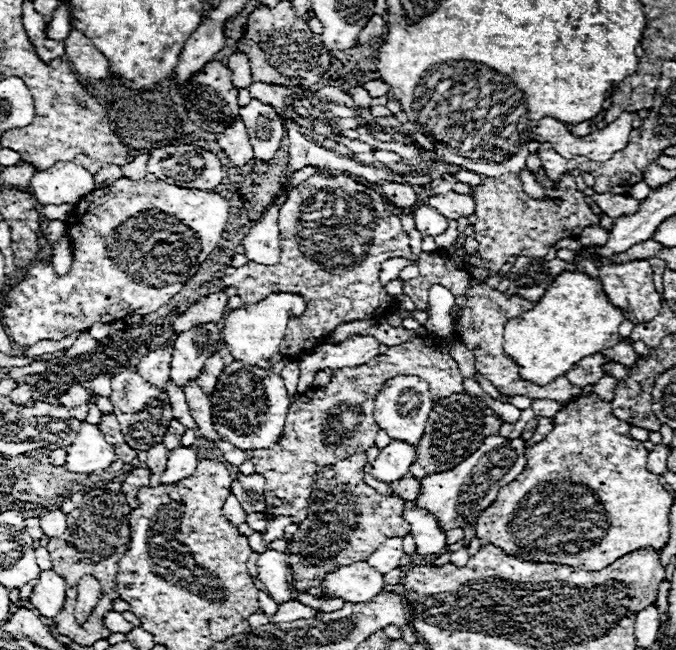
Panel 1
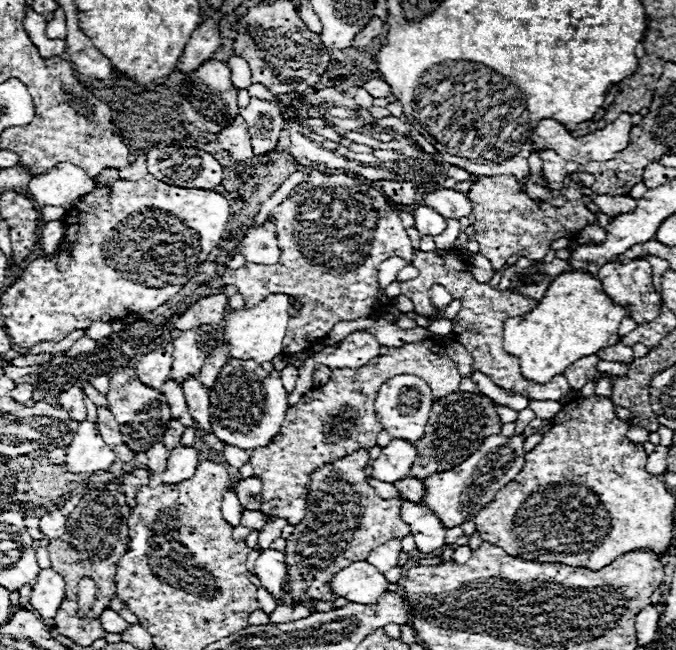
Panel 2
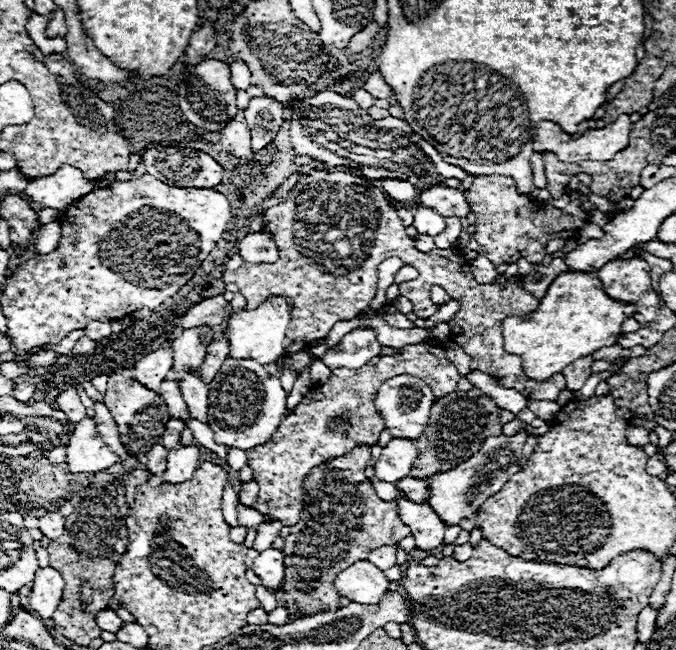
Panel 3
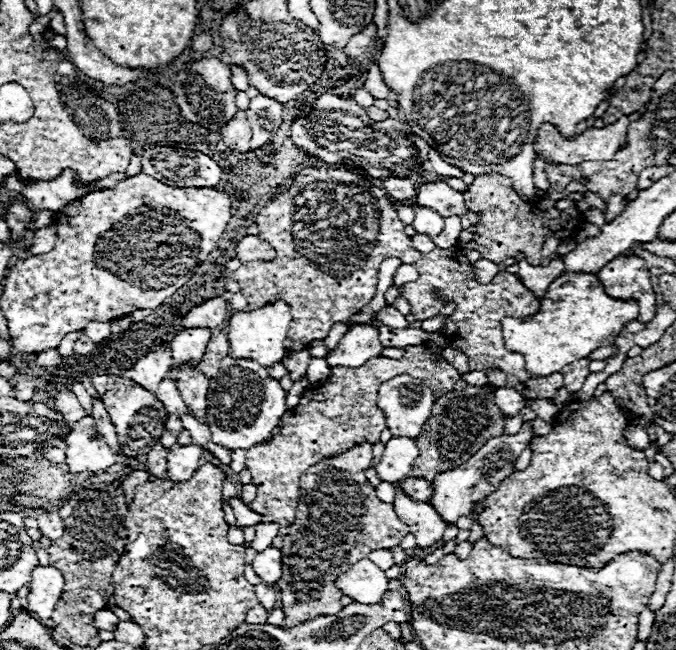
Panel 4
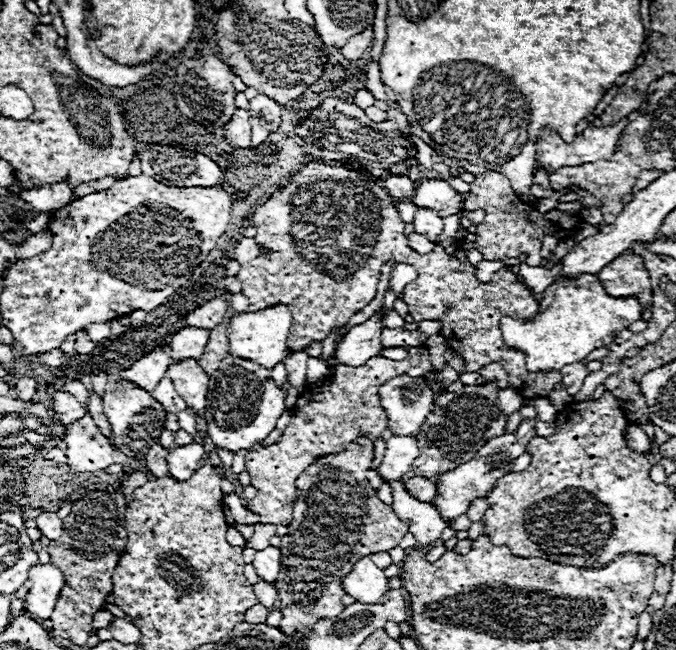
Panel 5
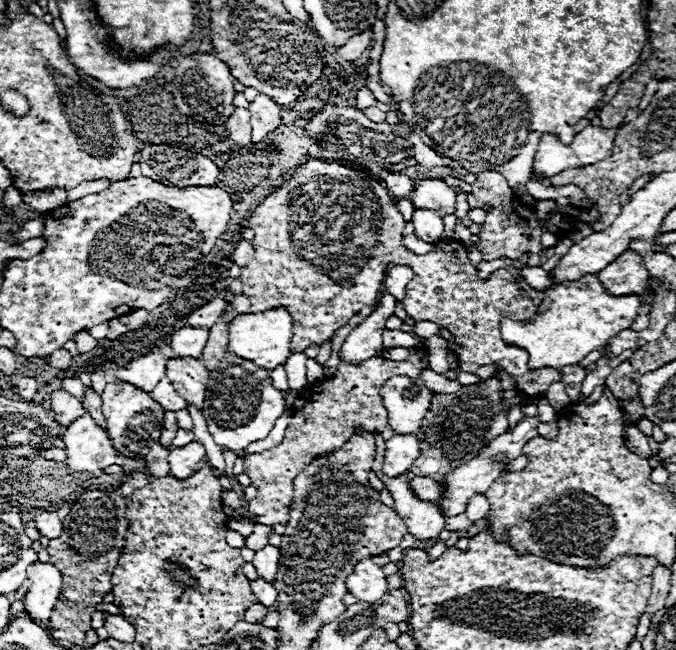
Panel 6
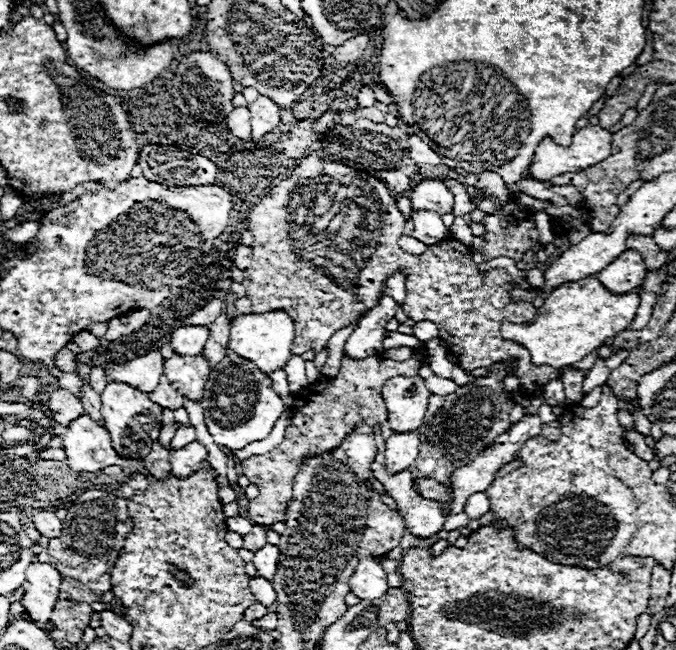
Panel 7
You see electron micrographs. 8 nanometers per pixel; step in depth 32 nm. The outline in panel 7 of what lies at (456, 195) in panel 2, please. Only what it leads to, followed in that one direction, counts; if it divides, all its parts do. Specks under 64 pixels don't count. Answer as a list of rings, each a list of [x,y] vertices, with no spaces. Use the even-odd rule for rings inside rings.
[[[422,180],[408,194],[412,202],[412,212],[420,210],[436,210],[438,214],[452,212],[454,196],[452,192],[438,180]]]

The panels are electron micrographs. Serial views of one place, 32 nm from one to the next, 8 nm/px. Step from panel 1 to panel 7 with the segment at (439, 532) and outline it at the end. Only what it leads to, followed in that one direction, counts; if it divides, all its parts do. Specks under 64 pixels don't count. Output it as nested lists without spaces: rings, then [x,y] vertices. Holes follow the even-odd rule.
[[[375,425],[373,432],[377,446],[377,455],[370,468],[372,472],[374,472],[374,476],[384,484],[386,492],[398,502],[398,512],[400,512],[400,516],[404,518],[406,528],[408,528],[414,536],[420,536],[420,538],[428,538],[428,536],[440,532],[442,526],[444,526],[444,512],[442,512],[442,506],[440,506],[436,500],[426,500],[426,498],[420,496],[418,488],[414,486],[414,476],[412,476],[410,470],[402,470],[400,474],[388,474],[388,472],[386,472],[386,466],[384,466],[384,451],[386,446],[380,426]]]

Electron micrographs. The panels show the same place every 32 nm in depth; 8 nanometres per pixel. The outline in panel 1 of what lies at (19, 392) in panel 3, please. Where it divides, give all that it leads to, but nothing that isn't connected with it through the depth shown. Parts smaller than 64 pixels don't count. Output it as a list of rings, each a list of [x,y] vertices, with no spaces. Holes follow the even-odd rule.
[[[18,384],[12,392],[10,398],[14,404],[26,404],[32,398],[33,388],[30,384]]]

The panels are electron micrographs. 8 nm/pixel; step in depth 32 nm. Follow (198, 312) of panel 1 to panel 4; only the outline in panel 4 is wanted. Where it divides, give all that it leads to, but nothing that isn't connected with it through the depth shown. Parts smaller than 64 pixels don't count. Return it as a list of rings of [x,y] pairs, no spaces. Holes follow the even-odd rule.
[[[220,296],[210,298],[204,304],[190,310],[188,316],[184,316],[182,324],[184,324],[184,328],[216,328],[226,318],[226,306],[228,306],[228,302],[224,298],[220,298]]]

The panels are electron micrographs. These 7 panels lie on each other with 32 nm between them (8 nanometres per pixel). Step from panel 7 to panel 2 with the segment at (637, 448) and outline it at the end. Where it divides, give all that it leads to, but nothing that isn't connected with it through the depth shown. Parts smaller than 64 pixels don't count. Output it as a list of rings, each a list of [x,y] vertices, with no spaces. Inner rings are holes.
[[[631,426],[628,430],[628,440],[630,442],[634,442],[634,444],[644,444],[644,442],[648,442],[648,430],[644,430],[642,427]]]

